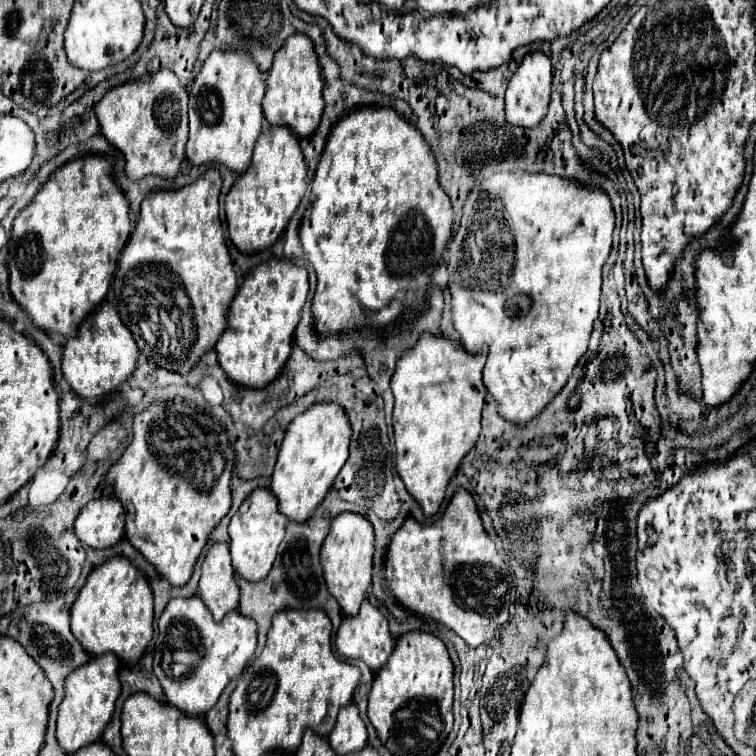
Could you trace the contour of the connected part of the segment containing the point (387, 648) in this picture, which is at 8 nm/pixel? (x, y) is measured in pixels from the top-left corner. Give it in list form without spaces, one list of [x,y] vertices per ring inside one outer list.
[[[362,601],[358,615],[354,615],[354,617],[346,615],[344,617],[344,623],[338,629],[338,635],[336,635],[334,645],[336,645],[336,651],[340,655],[362,659],[372,671],[378,671],[388,661],[388,657],[390,657],[390,653],[394,649],[394,639],[390,635],[386,617],[370,601]]]

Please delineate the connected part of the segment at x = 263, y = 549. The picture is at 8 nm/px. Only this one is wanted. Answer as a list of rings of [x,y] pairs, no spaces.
[[[254,489],[240,505],[238,513],[232,517],[228,525],[230,533],[230,553],[232,553],[232,567],[236,575],[240,575],[246,581],[260,581],[268,575],[274,559],[278,545],[284,537],[284,527],[288,519],[282,515],[278,499],[270,493],[270,489]]]

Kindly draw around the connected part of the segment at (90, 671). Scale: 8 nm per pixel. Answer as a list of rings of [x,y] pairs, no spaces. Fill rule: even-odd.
[[[98,655],[90,657],[88,663],[72,671],[68,675],[64,699],[58,707],[58,723],[56,723],[56,739],[60,747],[72,755],[80,747],[94,743],[102,737],[104,727],[108,725],[112,713],[114,713],[114,703],[120,695],[120,681],[118,681],[118,657],[116,655]]]

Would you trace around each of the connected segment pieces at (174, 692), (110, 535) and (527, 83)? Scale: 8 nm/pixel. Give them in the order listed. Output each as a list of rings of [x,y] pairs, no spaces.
[[[192,595],[188,599],[172,599],[158,621],[158,639],[154,647],[154,675],[158,677],[164,689],[166,701],[172,707],[184,711],[186,715],[204,715],[208,707],[216,705],[224,687],[234,677],[238,677],[246,667],[246,663],[252,659],[256,651],[256,637],[258,637],[256,621],[242,615],[240,611],[232,611],[220,623],[216,623],[212,619],[212,613],[198,595]]]
[[[112,497],[94,499],[76,517],[74,531],[88,547],[110,547],[124,537],[124,507]]]
[[[536,51],[528,53],[516,73],[512,75],[506,89],[506,121],[518,127],[536,127],[546,115],[546,107],[550,103],[550,85],[552,85],[552,65],[550,59]]]

